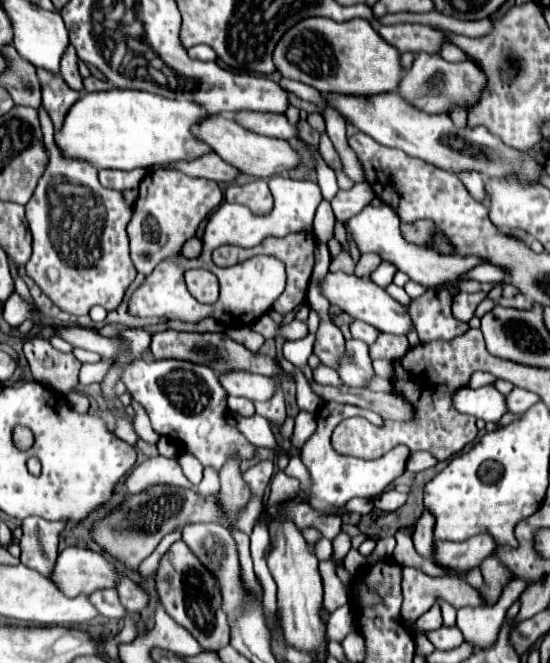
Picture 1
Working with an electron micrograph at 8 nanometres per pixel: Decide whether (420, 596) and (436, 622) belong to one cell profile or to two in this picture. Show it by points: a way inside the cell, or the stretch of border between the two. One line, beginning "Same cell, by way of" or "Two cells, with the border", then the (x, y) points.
Two cells, with the border (411, 624), (416, 622), (416, 619), (421, 617), (426, 611), (429, 611), (430, 607), (434, 606), (434, 603), (439, 602)

